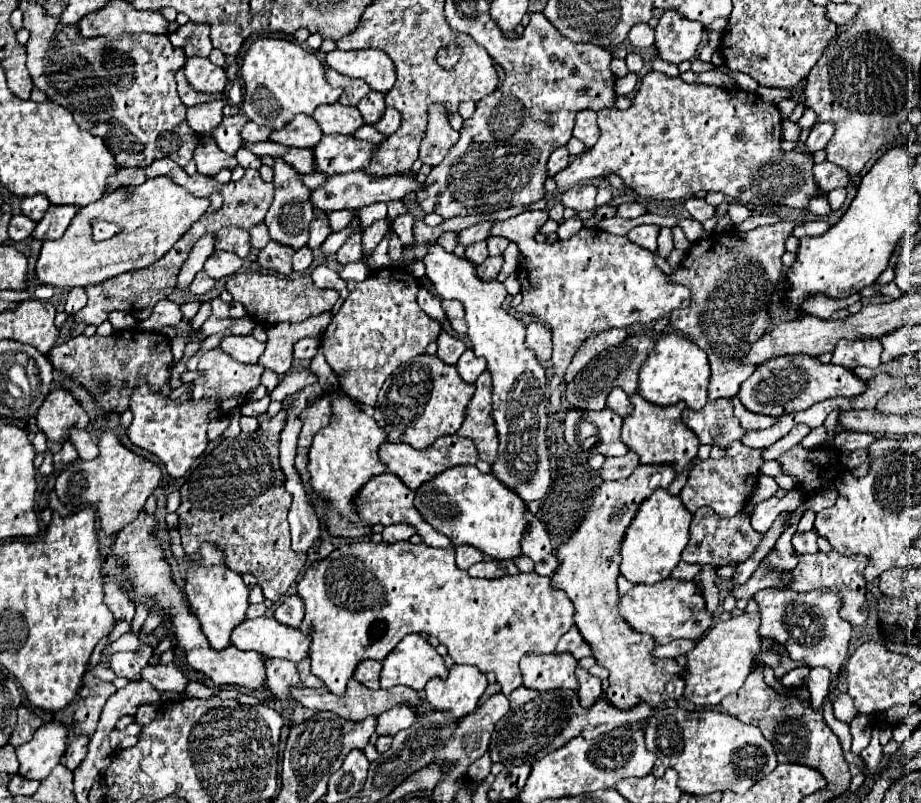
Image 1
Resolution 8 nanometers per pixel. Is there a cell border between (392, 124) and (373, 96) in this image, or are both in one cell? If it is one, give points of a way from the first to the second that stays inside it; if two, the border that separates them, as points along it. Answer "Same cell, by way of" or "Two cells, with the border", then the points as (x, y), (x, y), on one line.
Two cells, with the border (373, 126), (375, 122), (381, 120), (387, 108)

